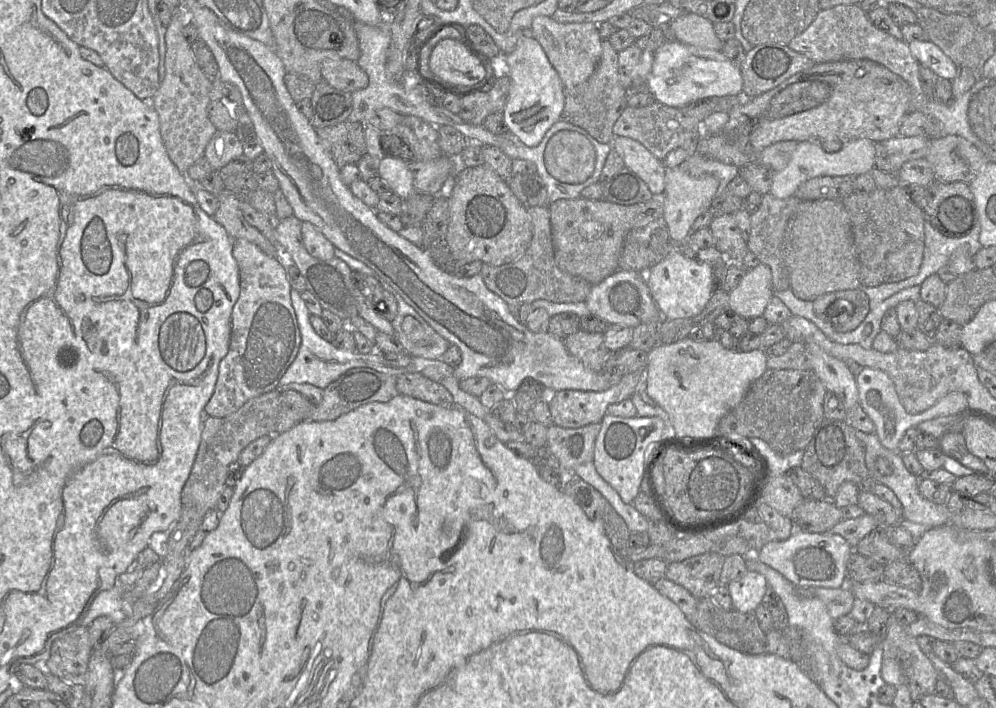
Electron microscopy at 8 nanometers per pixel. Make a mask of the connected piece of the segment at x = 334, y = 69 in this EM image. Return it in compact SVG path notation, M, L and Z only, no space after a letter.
M326 59L321 64L322 79L336 89L354 92L369 84L366 72L349 59Z

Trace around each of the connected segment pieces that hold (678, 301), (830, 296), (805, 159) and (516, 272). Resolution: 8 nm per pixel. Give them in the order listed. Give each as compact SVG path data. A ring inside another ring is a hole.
M675 249L646 271L645 282L663 320L682 319L699 314L715 289L712 265L689 259Z
M861 289L823 294L813 301L815 314L838 332L858 327L871 310L869 297Z
M856 139L845 143L837 151L827 152L817 142L798 142L787 166L774 172L769 193L776 198L785 199L793 196L802 183L814 177L857 176L871 172L875 167L875 144L869 139Z
M546 206L527 208L532 225L532 238L526 251L515 261L491 266L483 263L479 275L486 287L508 305L546 300L553 303L585 302L591 285L580 277L560 270L555 263L549 209Z

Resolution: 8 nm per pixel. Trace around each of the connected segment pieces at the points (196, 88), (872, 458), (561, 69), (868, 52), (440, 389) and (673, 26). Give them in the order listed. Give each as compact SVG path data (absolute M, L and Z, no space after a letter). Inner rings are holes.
M179 5L178 9L173 11L166 28L165 77L149 103L158 114L160 134L168 156L183 175L186 175L192 164L204 156L207 144L217 130L207 114L212 78L198 66L190 44L183 35L183 27L188 22L188 9Z
M856 431L856 433L865 446L865 462L870 477L873 477L877 483L889 487L895 493L902 504L903 519L928 525L932 528L950 524L951 511L946 504L934 504L920 494L918 489L920 479L907 470L902 460L902 453L899 450L885 448L875 433L864 433L862 431Z
M536 16L531 24L532 36L540 43L565 88L573 88L587 80L596 69L601 54L598 24L592 22L560 23L550 16Z
M859 4L837 5L833 8L820 10L809 27L793 38L788 46L807 56L816 64L846 60L870 60L883 65L909 84L911 99L908 104L908 113L923 112L923 106L929 100L919 78L920 63L912 55L908 43L877 28Z
M404 373L396 376L396 389L401 395L442 407L450 407L454 403L451 393L441 384L420 373Z
M683 13L669 23L673 39L695 47L721 51L723 41L715 31L714 24L694 13Z

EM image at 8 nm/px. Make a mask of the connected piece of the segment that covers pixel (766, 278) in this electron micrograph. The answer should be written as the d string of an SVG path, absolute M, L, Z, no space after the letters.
M760 263L748 269L740 283L728 293L728 308L746 319L762 316L773 294L771 270Z

